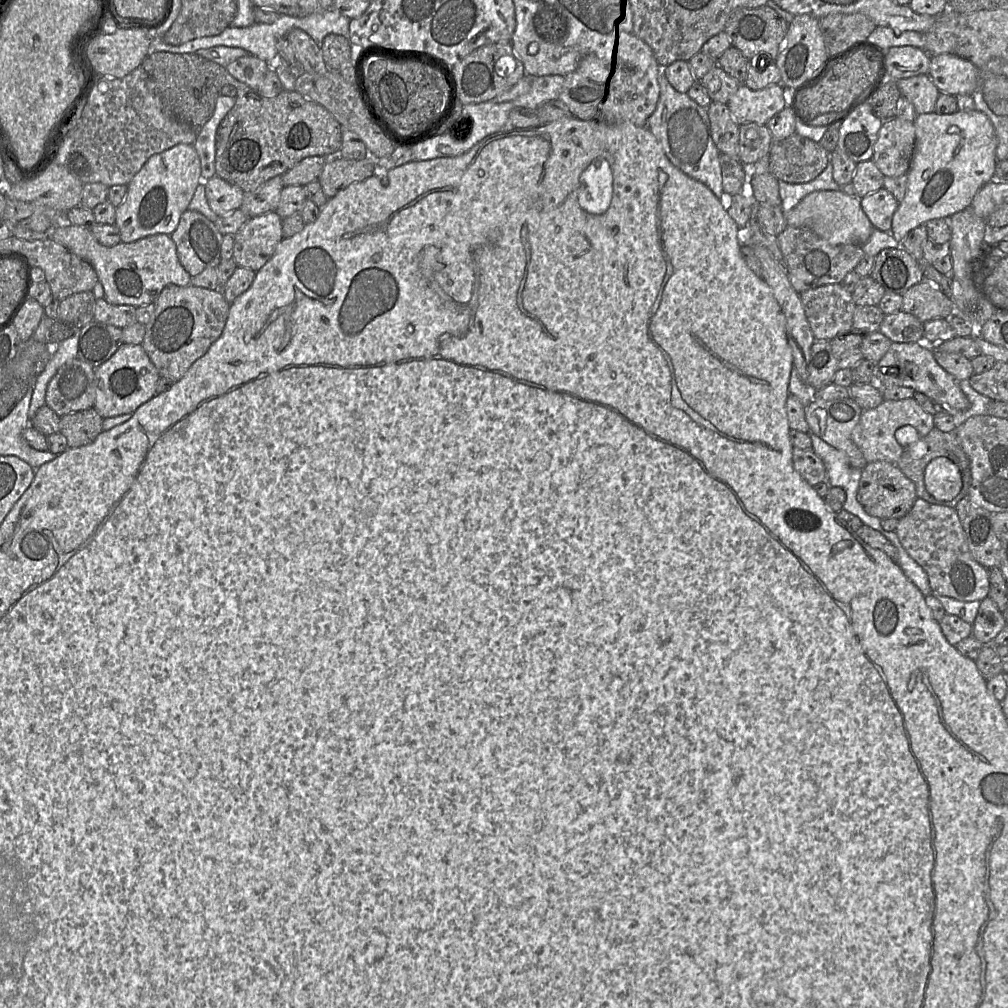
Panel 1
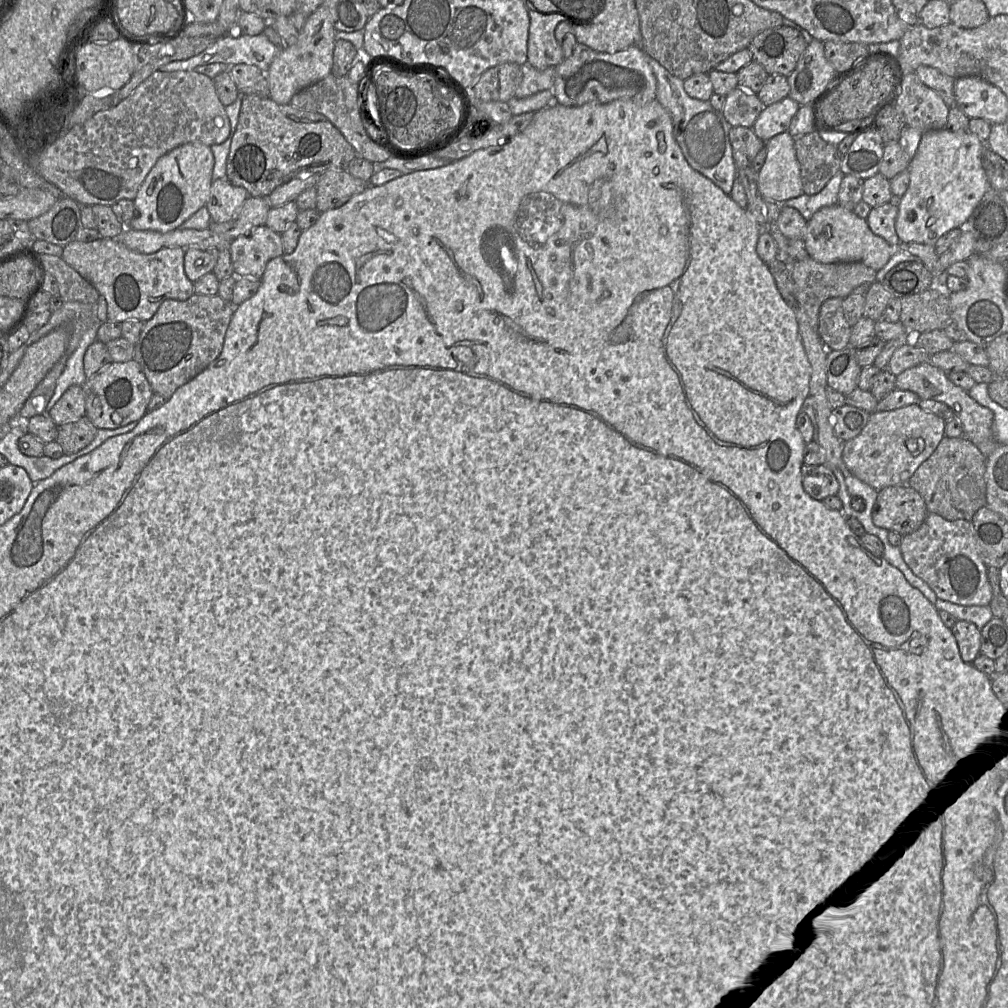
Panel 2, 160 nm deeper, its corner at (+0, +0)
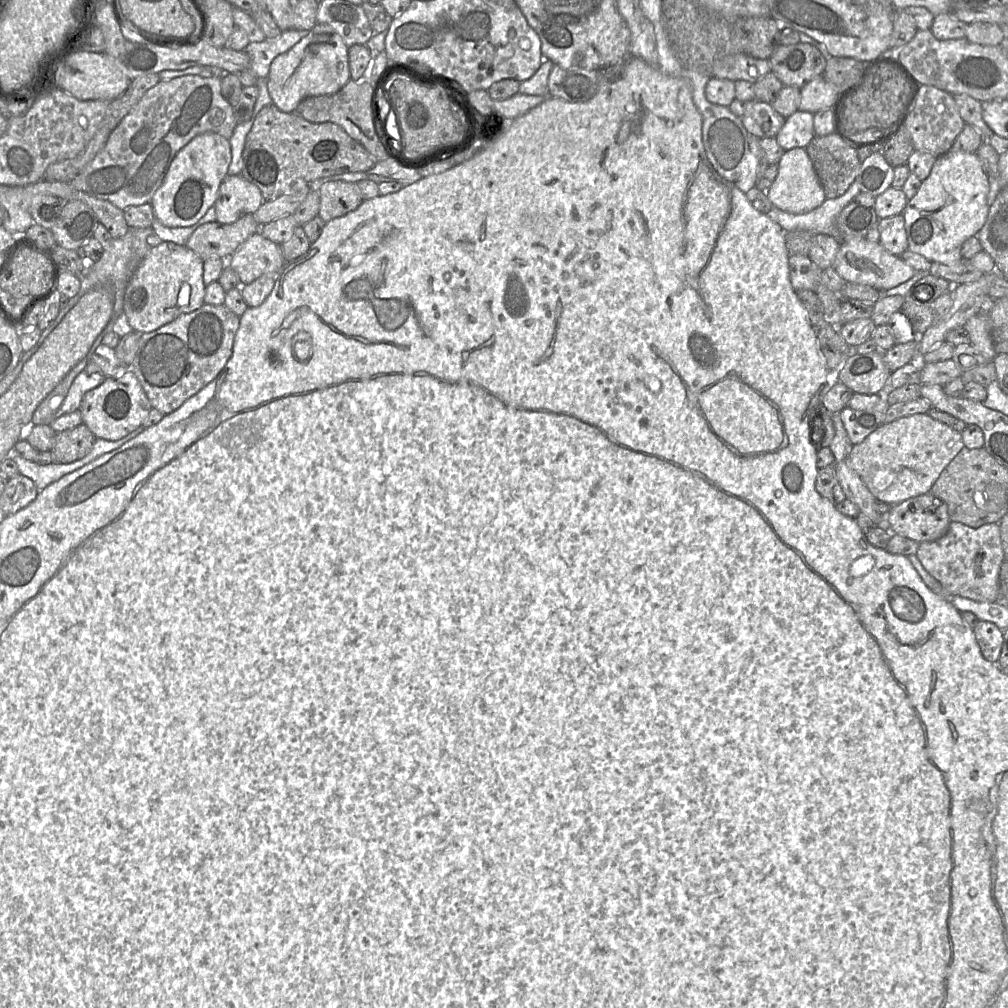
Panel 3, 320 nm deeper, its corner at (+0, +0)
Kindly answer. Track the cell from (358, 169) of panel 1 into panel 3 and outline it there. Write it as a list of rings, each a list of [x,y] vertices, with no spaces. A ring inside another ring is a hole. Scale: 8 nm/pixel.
[[[342,180],[323,183],[318,193],[320,196],[318,216],[325,222],[354,211],[363,201],[357,183]]]

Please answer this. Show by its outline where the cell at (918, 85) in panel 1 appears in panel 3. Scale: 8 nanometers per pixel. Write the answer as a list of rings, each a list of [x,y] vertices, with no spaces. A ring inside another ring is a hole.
[[[921,84],[904,124],[915,150],[929,153],[937,158],[952,149],[955,139],[965,125],[953,96],[935,86]]]

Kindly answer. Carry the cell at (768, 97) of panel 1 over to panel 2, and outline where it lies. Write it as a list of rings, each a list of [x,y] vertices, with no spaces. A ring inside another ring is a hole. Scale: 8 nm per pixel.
[[[789,96],[783,100],[766,106],[756,119],[752,130],[764,142],[770,138],[788,132],[792,118],[800,105]]]

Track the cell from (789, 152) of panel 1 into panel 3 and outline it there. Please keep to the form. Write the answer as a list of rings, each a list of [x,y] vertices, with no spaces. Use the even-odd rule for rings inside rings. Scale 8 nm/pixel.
[[[836,133],[815,136],[806,147],[827,199],[842,196],[859,173],[857,150]]]

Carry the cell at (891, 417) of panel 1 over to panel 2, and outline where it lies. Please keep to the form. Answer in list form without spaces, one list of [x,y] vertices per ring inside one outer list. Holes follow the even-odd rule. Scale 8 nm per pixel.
[[[918,404],[904,406],[890,411],[874,411],[870,414],[864,429],[853,439],[844,442],[842,458],[852,475],[876,491],[889,486],[907,485],[917,468],[935,451],[945,437],[944,419],[923,410]]]

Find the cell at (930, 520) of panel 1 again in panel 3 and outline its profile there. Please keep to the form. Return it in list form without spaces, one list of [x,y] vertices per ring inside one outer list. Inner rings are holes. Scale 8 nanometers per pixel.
[[[951,521],[943,537],[933,542],[920,543],[915,556],[951,595],[976,602],[996,602],[998,599],[999,571],[1005,559],[998,523],[971,528]]]

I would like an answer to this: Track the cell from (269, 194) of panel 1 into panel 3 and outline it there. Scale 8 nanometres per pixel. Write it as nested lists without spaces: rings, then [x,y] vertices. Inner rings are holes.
[[[246,214],[231,224],[209,222],[199,226],[190,236],[186,247],[203,260],[228,259],[261,225],[254,214]]]

